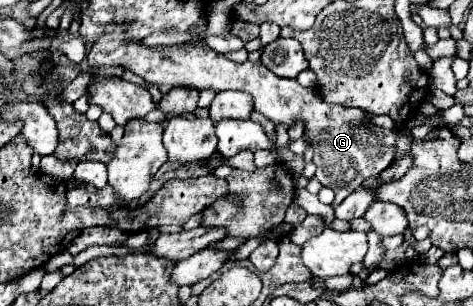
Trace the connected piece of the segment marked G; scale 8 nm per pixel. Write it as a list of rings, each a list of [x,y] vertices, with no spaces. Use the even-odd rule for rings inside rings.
[[[108,25],[104,35],[92,43],[88,63],[94,69],[122,67],[154,85],[190,85],[200,91],[238,89],[250,93],[254,97],[254,109],[274,123],[292,125],[292,121],[296,119],[306,121],[306,131],[314,143],[314,163],[318,167],[316,179],[336,193],[332,207],[336,207],[344,197],[356,191],[358,185],[366,181],[366,177],[382,173],[396,157],[396,133],[392,129],[368,123],[362,109],[324,105],[324,101],[318,97],[318,93],[314,93],[314,89],[302,87],[296,79],[278,77],[262,63],[234,63],[208,47],[168,47],[164,51],[156,51],[144,47],[138,39],[128,37],[124,33],[124,27],[116,25]]]

